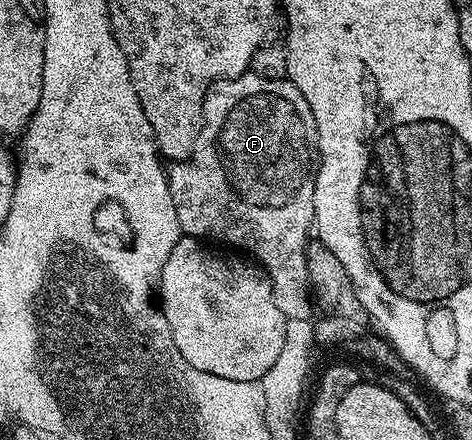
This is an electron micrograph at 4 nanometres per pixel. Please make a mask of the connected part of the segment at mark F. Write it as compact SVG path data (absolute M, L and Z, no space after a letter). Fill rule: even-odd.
M246 72L212 82L202 111L213 112L213 120L202 123L201 135L188 159L174 161L167 170L171 200L175 200L175 216L179 216L182 235L198 240L214 238L254 254L269 275L279 312L283 312L286 320L310 321L315 314L315 303L305 250L315 226L315 180L319 165L317 125L311 104L307 104L303 92L299 92L288 77L264 78Z

